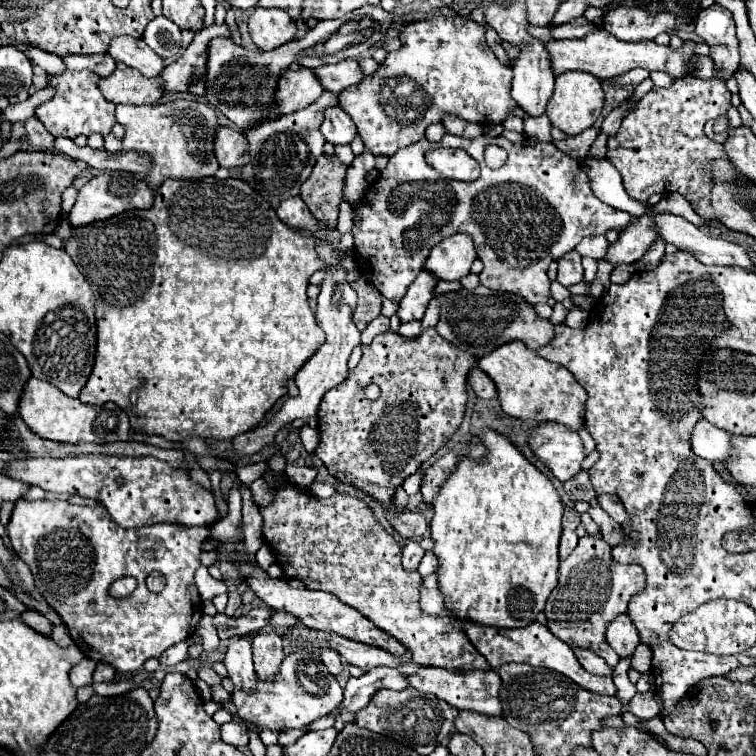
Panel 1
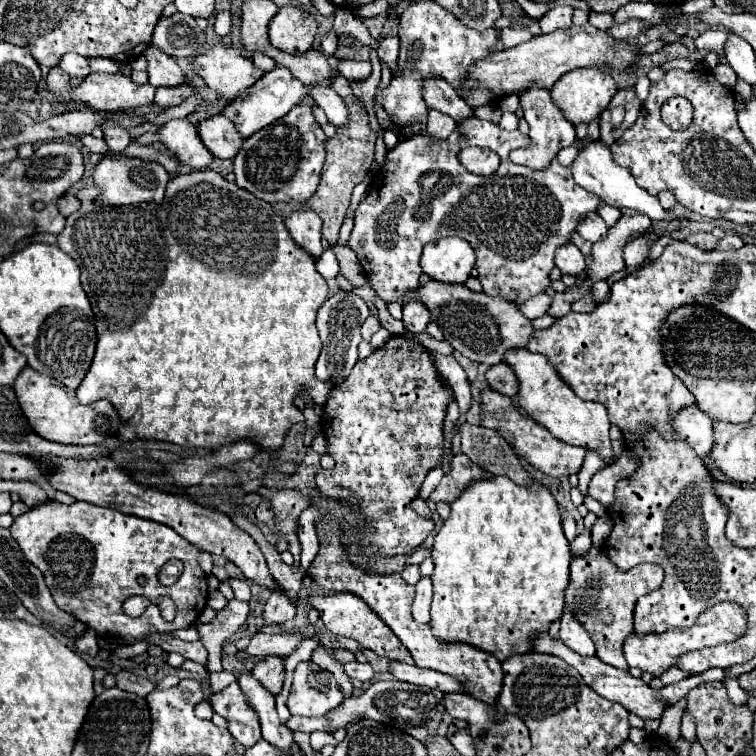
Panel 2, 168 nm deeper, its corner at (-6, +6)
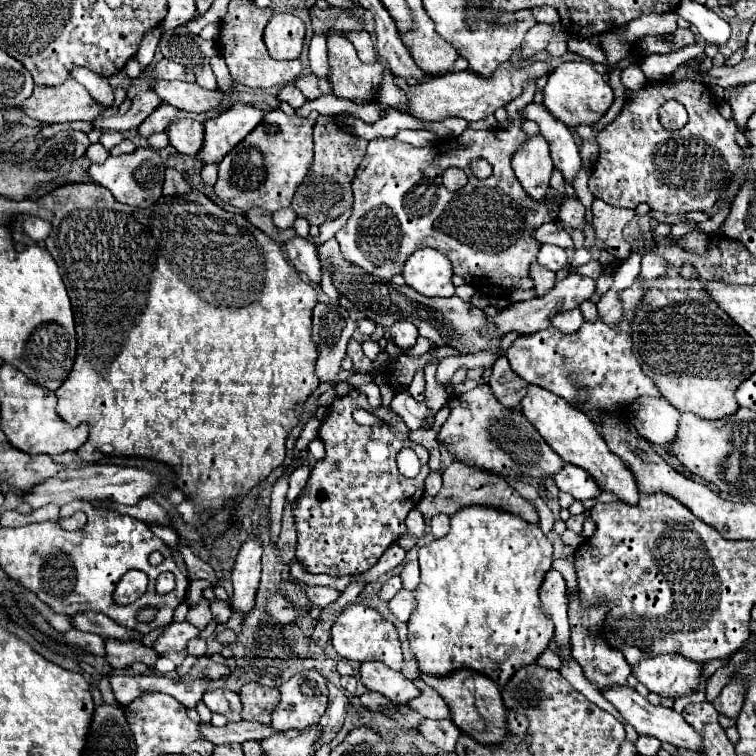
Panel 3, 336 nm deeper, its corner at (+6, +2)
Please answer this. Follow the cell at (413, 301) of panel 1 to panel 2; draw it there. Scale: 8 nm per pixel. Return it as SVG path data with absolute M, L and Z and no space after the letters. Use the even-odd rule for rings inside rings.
M412 299L408 305L404 305L404 309L402 309L402 323L404 323L404 327L410 331L410 333L424 333L426 331L426 325L430 323L430 313L428 313L428 309L420 303L420 301L416 301L416 299Z

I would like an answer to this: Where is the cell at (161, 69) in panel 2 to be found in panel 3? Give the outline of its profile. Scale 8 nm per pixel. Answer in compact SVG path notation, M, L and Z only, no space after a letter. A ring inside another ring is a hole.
M158 79L154 93L162 101L174 105L176 109L192 113L204 113L220 103L220 91L206 91L196 83L184 83L184 81Z

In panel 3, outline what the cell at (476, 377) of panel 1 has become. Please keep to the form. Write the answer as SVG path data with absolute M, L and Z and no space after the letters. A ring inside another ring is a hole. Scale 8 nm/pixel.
M498 357L492 367L488 385L504 407L516 407L520 403L520 399L524 397L524 387L528 383L510 369L510 363L506 357Z

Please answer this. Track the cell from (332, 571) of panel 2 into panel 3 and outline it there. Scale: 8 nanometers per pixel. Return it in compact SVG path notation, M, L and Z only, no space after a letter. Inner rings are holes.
M456 669L454 673L436 677L436 675L424 675L420 673L420 679L434 687L446 701L446 705L452 711L452 721L460 727L462 733L474 737L480 743L500 743L506 739L506 729L504 729L504 721L506 721L506 707L500 699L500 689L496 687L496 683L472 669Z

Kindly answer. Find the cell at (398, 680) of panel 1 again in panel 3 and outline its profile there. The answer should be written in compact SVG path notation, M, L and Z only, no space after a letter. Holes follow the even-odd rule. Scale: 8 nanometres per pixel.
M240 721L240 723L228 723L224 727L212 727L212 725L200 725L200 733L204 739L210 739L214 745L230 745L230 743L242 743L246 739L266 739L270 735L280 733L272 725L264 725L258 721Z

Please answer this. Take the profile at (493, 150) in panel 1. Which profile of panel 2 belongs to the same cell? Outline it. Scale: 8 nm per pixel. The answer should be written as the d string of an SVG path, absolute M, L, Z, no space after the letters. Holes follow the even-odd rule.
M532 87L528 91L524 91L520 95L520 103L524 107L524 119L530 125L530 145L524 149L514 149L510 153L509 158L518 163L518 165L526 165L530 169L546 169L550 167L552 159L558 155L560 149L572 145L576 141L576 133L574 133L574 125L556 109L556 105L552 103L550 91L548 89L540 89L540 87Z

